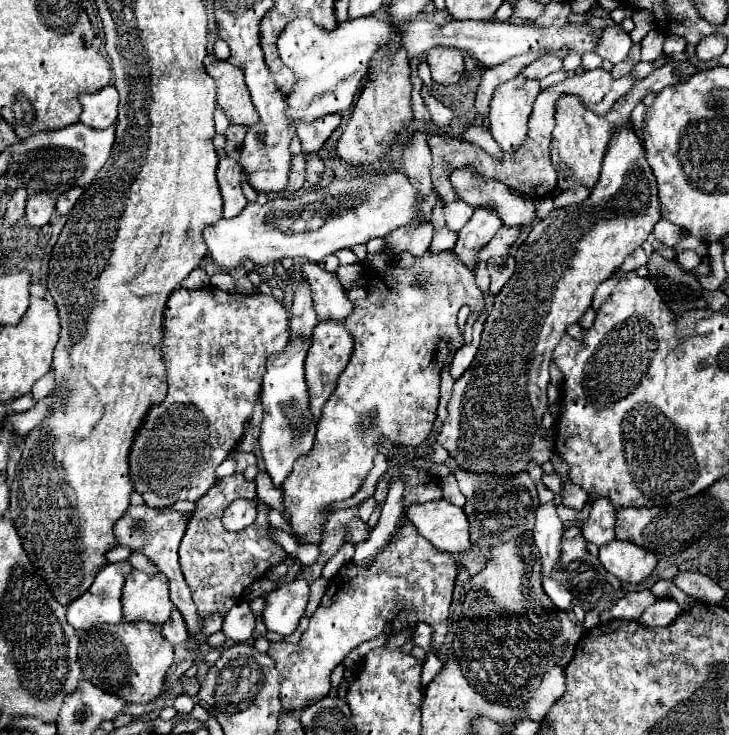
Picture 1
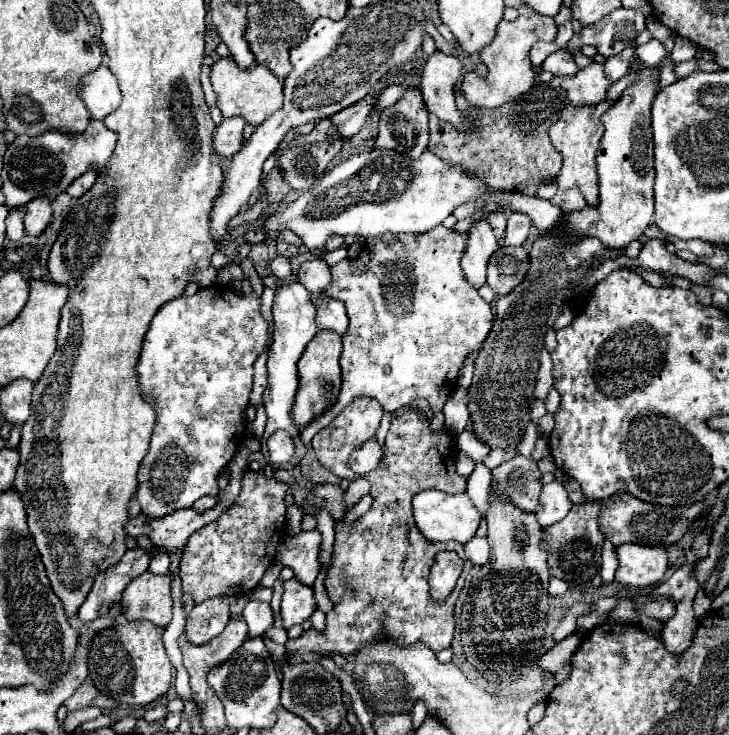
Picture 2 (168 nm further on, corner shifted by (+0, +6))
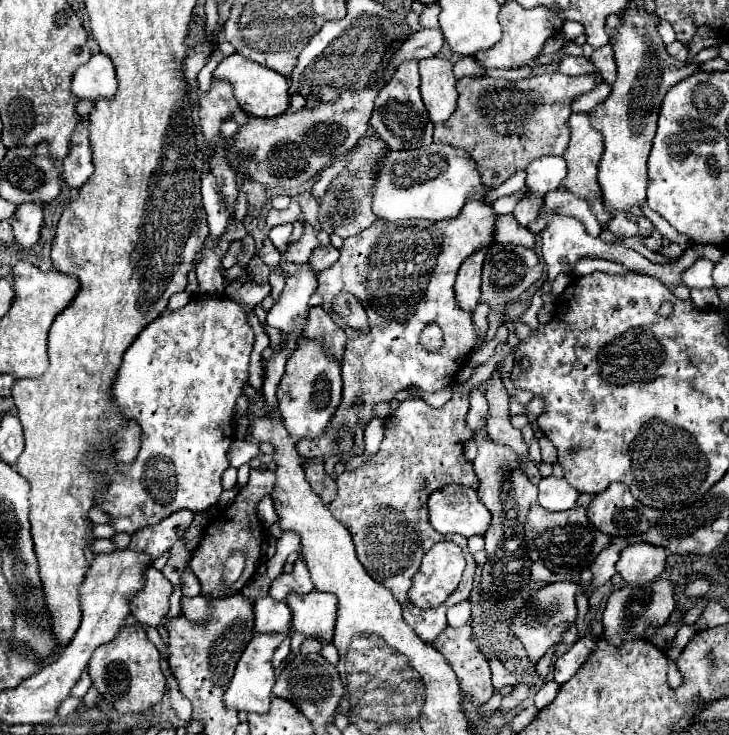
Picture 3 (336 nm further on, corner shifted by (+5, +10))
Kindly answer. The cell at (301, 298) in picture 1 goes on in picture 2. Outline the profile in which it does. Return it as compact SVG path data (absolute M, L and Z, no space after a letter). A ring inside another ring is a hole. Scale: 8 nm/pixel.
M313 260L313 262L303 262L299 272L297 272L297 280L311 292L311 300L319 298L319 294L329 286L331 282L331 274L329 274L329 266L323 260Z

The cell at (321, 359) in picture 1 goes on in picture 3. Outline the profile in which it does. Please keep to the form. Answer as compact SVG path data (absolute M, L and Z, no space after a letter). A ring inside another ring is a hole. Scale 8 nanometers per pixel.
M302 338L298 348L286 362L286 372L278 384L278 410L282 414L284 426L294 438L320 438L342 398L342 376L338 362L326 358L322 342Z

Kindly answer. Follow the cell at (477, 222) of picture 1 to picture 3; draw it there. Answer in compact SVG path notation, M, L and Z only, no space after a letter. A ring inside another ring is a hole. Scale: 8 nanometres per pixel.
M486 248L474 252L474 256L466 258L466 262L460 266L458 278L456 278L456 302L462 310L472 312L476 310L476 304L480 302L480 274L482 274L482 262L484 262Z

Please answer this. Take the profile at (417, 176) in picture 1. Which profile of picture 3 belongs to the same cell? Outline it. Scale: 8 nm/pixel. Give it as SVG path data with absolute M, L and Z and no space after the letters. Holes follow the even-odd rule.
M402 62L394 74L394 78L380 90L374 112L370 118L370 126L374 132L386 140L390 150L410 150L410 148L420 148L428 146L432 142L432 130L434 124L428 118L426 106L420 98L420 76L418 76L418 62Z

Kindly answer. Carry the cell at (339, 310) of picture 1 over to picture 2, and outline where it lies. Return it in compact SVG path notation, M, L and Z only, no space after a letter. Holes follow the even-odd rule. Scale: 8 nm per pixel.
M323 294L317 302L317 326L321 330L335 330L343 334L347 330L347 312L341 300Z

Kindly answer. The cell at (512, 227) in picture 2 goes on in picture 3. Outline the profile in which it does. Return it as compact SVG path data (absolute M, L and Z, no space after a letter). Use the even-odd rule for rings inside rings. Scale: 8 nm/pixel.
M528 194L514 208L514 216L522 226L528 226L532 220L538 218L542 206L544 206L544 196L542 194Z

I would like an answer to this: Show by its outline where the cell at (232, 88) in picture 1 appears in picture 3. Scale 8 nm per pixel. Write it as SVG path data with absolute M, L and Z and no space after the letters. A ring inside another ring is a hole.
M232 54L232 56L224 58L220 62L220 66L214 70L214 76L228 80L234 86L236 102L250 116L258 116L258 118L278 116L290 106L290 92L288 92L290 84L288 84L288 80L282 74L278 74L278 72L274 72L262 64L254 64L250 60L244 60L240 54Z

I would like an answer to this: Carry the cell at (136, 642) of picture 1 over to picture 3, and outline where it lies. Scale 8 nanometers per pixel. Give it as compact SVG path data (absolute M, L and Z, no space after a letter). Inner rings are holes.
M142 624L122 626L112 642L100 646L94 652L90 660L90 678L100 696L110 702L118 710L118 714L146 712L154 708L166 692L166 678L160 670L160 654L148 640Z

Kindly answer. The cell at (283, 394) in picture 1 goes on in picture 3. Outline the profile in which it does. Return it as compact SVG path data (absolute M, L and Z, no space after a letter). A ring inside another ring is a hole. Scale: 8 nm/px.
M300 264L298 272L286 278L284 292L280 294L278 304L272 306L272 310L268 312L266 324L284 330L288 338L292 338L296 316L308 312L308 300L316 292L316 288L318 288L316 272L310 268L310 264Z

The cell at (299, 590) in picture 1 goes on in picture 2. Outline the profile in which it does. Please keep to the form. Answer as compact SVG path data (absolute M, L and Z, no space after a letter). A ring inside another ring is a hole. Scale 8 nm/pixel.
M295 578L287 580L283 588L285 592L281 598L281 622L283 628L287 630L295 624L303 624L303 620L307 620L315 612L317 604L315 604L313 588L297 582Z

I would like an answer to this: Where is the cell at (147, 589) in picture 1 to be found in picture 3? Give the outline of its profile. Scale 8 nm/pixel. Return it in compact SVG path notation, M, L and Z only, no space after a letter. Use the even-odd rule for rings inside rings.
M152 566L148 570L148 584L130 598L132 616L146 626L162 624L164 616L168 614L170 594L172 594L170 580L164 578L164 574Z

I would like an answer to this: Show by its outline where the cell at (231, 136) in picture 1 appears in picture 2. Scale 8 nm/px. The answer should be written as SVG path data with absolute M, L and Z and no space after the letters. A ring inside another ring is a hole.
M239 116L223 118L221 126L217 126L213 132L213 146L219 156L233 156L241 150L243 128L245 128L243 118L239 118Z

